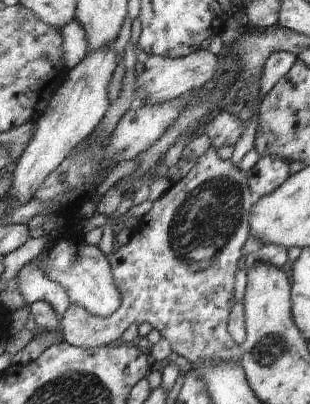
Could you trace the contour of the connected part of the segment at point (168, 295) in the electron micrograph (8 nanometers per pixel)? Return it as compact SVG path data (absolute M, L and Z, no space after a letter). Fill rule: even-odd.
M212 146L198 159L198 163L194 166L182 180L176 181L170 186L167 192L164 192L160 198L153 201L152 209L148 214L135 220L131 225L131 236L128 244L120 246L114 252L106 255L108 263L110 264L114 284L118 293L122 295L122 305L119 310L116 310L109 318L99 318L87 313L87 311L78 306L78 304L70 304L70 307L64 312L64 317L61 320L63 341L74 347L92 348L102 347L105 345L114 344L116 340L122 337L124 331L129 328L131 324L141 325L147 322L152 326L152 329L158 330L160 335L170 344L172 351L176 354L186 358L190 363L192 362L206 362L206 360L224 360L224 362L238 362L241 360L243 351L241 346L236 344L230 337L227 330L228 316L232 312L237 303L234 298L234 283L235 276L238 272L238 261L242 258L242 247L248 240L250 235L250 228L248 228L248 216L250 216L250 208L252 208L255 195L249 190L247 175L237 168L236 165L230 161L224 161L218 152Z

